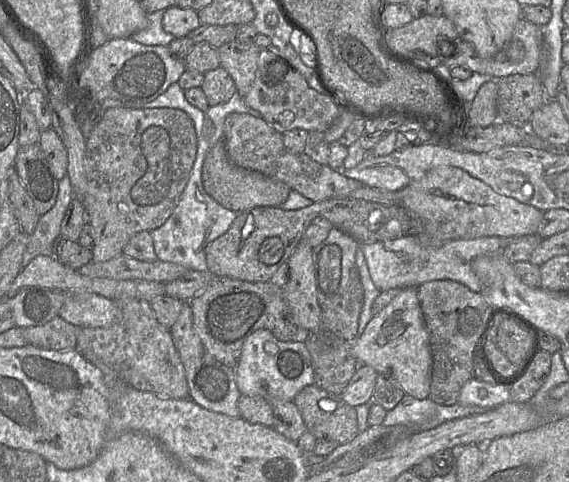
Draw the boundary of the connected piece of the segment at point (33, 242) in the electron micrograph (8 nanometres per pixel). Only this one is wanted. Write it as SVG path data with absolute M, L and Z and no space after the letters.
M65 175L59 180L58 195L54 206L40 216L33 234L28 237L22 257L22 268L39 255L51 255L53 243L60 237L61 223L73 198L70 179Z

